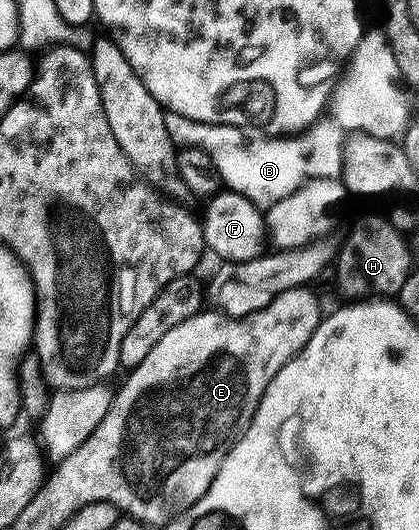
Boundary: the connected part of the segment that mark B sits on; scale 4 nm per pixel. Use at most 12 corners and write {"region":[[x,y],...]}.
{"region":[[330,114],[276,137],[237,125],[230,190],[270,205],[331,179],[351,125]]}

